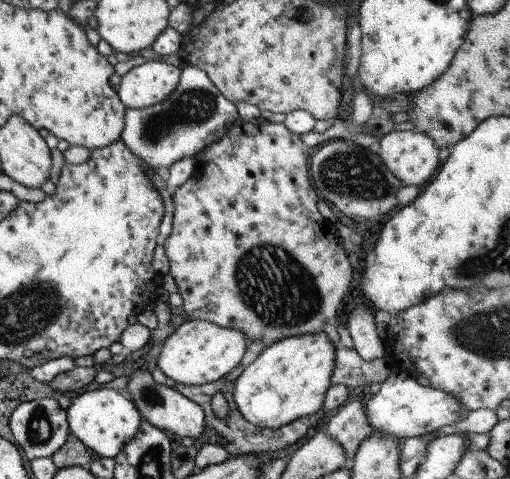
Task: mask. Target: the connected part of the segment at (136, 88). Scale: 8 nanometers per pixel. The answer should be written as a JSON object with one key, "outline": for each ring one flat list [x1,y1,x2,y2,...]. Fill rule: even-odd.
{"outline":[[152,60,135,66,121,77,119,98,131,110,154,107,175,92,182,72,181,66,163,61]]}

